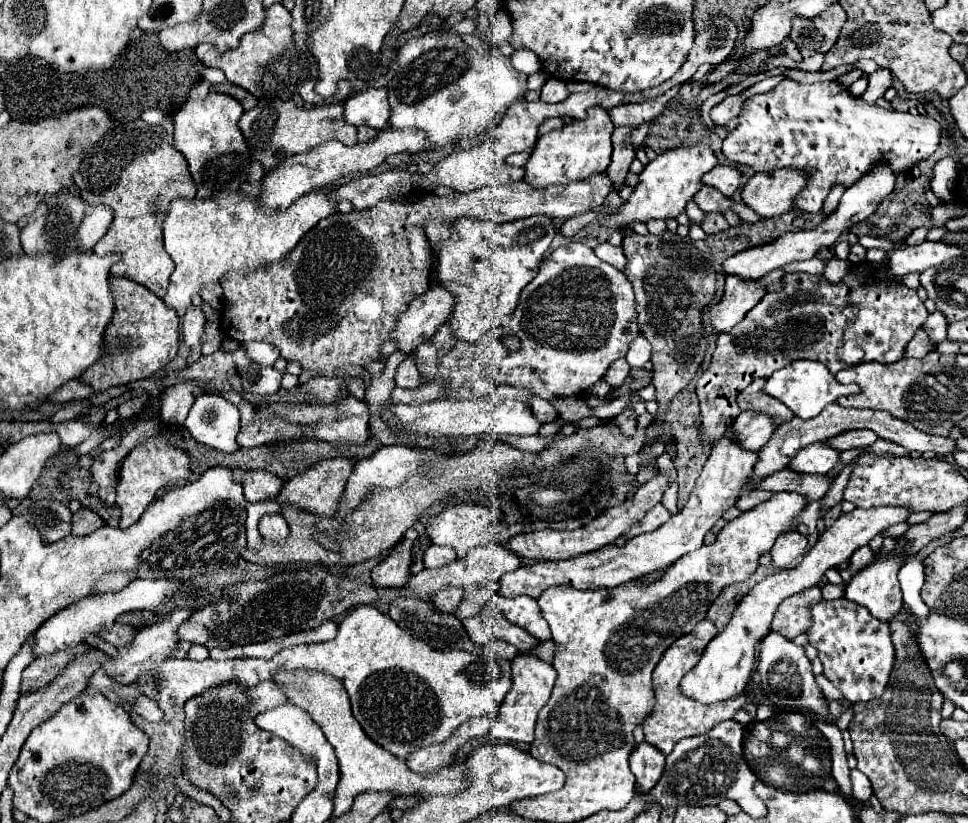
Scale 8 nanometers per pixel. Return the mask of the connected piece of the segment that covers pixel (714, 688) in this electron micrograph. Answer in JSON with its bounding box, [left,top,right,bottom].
[682,507,912,703]

